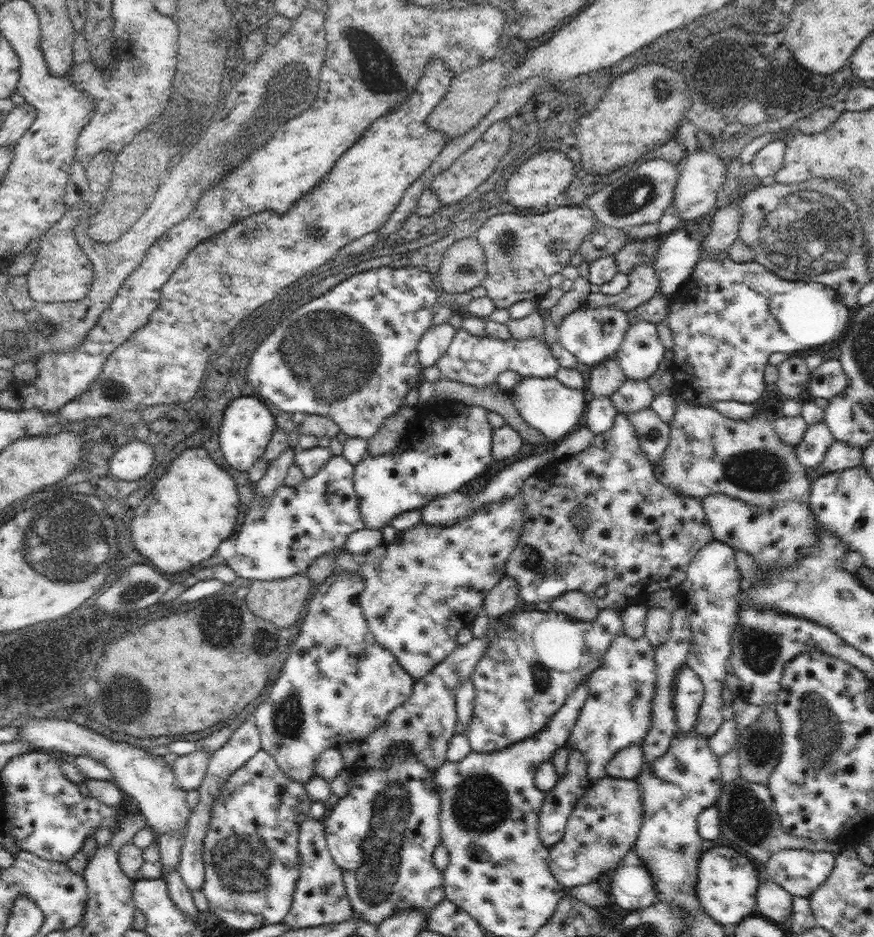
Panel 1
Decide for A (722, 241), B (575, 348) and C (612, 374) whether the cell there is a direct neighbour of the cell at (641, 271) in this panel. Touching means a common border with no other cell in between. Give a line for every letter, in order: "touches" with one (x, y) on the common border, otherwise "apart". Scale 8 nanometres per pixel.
A: apart
B: touches (606, 305)
C: apart

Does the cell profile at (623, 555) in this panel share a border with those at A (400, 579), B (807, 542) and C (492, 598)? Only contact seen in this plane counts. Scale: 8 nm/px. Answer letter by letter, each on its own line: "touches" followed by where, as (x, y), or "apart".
A: touches (520, 534)
B: touches (707, 519)
C: touches (517, 586)

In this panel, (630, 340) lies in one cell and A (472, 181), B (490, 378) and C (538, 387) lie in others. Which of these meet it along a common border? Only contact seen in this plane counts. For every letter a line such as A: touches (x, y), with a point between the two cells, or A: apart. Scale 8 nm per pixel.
A: apart
B: apart
C: apart

